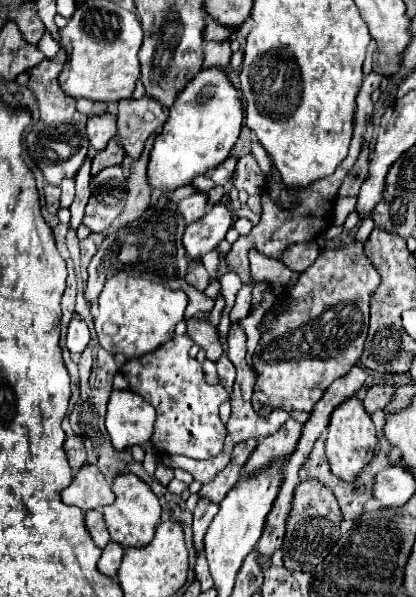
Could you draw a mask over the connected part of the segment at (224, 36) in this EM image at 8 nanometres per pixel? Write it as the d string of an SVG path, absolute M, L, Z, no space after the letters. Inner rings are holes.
M208 18L208 20L206 20L206 28L204 28L204 40L206 40L206 42L224 42L224 40L228 40L228 36L230 36L232 32L234 32L234 30L224 28L224 26L220 26L218 22L214 22L212 18Z

